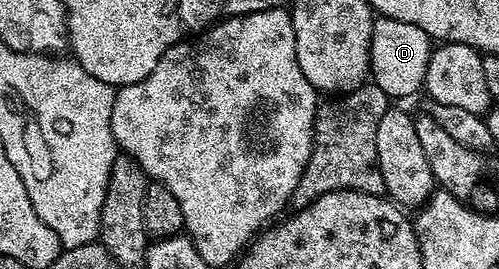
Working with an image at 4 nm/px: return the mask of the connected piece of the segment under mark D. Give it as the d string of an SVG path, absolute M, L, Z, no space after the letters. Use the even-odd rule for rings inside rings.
M378 16L372 26L369 75L380 90L391 98L421 93L426 83L432 37L412 22L400 22L391 16Z

